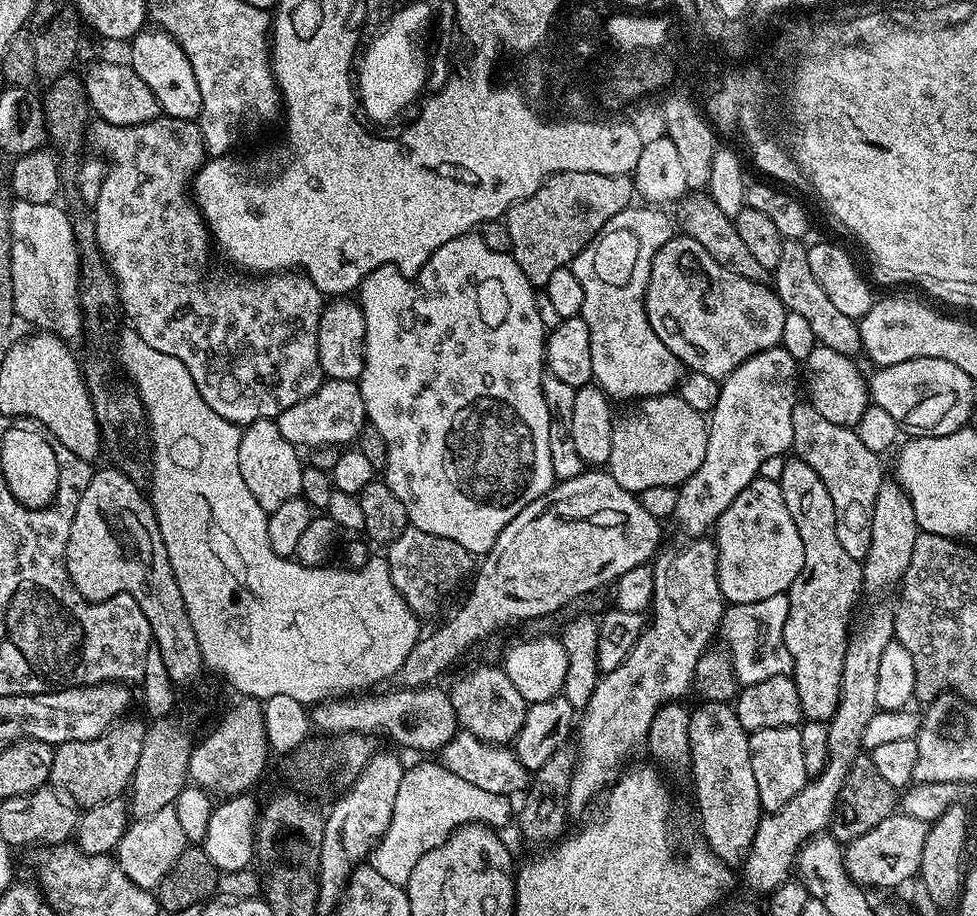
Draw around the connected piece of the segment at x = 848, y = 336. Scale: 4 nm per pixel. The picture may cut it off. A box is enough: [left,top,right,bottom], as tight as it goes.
[774,241,861,358]

